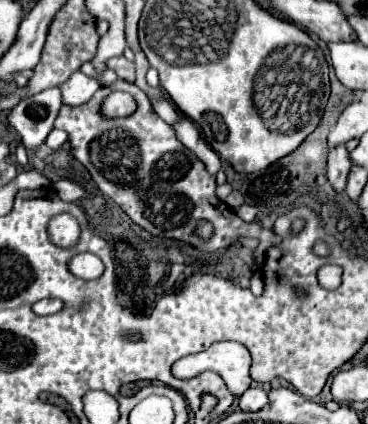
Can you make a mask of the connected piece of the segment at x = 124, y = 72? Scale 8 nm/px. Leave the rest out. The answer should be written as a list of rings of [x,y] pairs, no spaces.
[[[118,56],[118,58],[112,58],[106,62],[106,68],[114,70],[122,80],[126,82],[134,82],[134,62],[126,60],[124,56]]]

